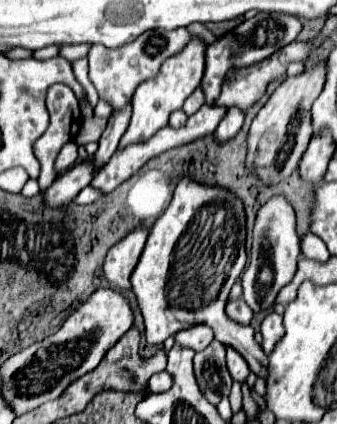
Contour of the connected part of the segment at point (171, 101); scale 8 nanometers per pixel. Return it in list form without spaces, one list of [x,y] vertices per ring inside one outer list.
[[[192,39],[182,53],[164,61],[158,77],[154,77],[150,81],[144,81],[136,87],[134,97],[132,97],[130,125],[128,125],[126,133],[122,135],[118,149],[124,149],[132,143],[148,141],[156,131],[160,131],[162,127],[168,125],[168,117],[174,109],[182,109],[186,97],[200,85],[200,79],[202,79],[202,73],[204,73],[204,47],[206,45],[200,39]]]

